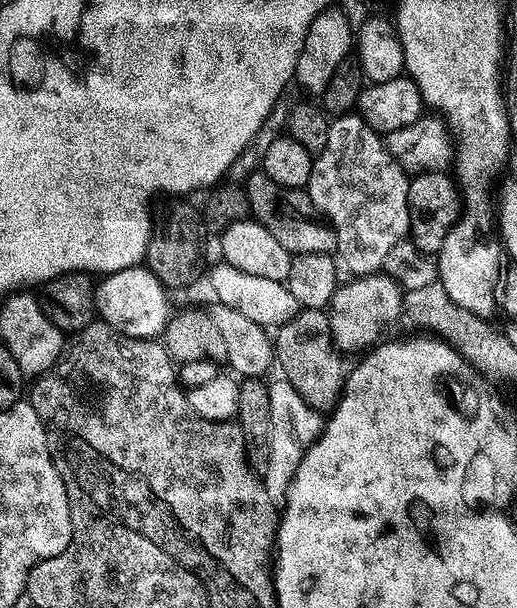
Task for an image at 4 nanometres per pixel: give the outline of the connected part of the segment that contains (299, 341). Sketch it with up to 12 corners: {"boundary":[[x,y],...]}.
{"boundary":[[298,310],[276,328],[284,378],[314,410],[336,407],[347,367],[329,316]]}

